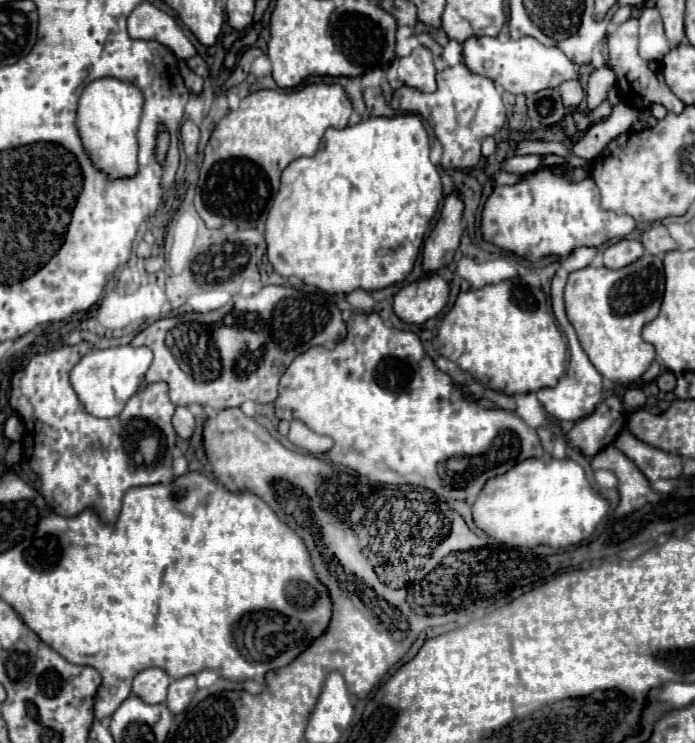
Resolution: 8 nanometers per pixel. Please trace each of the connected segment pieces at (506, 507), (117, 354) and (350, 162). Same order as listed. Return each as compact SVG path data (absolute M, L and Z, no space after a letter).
M547 456L547 458L523 460L521 464L505 472L505 476L497 476L489 480L489 484L485 484L477 502L473 504L473 518L481 530L485 530L489 536L509 546L533 548L539 544L547 544L551 548L567 548L587 540L597 530L607 510L609 510L609 500L593 490L583 468L575 460L571 458L555 460Z
M117 346L107 350L91 350L81 358L81 362L71 370L71 384L77 398L91 416L113 418L121 414L131 396L135 396L145 380L145 372L153 362L153 352L145 346Z
M397 114L397 116L371 116L367 120L361 120L353 126L345 128L329 128L325 136L321 138L321 146L315 156L311 158L297 158L293 160L281 174L281 190L269 210L267 222L265 222L265 240L267 240L267 258L273 264L275 272L279 272L283 278L297 276L305 280L307 284L313 284L321 288L327 294L343 292L349 294L357 288L363 290L381 290L387 288L395 282L403 282L407 274L413 270L413 264L419 256L423 236L429 230L429 222L433 219L433 214L439 206L439 200L443 198L443 188L441 188L441 178L435 168L435 164L429 160L429 135L423 125L422 118L417 114Z

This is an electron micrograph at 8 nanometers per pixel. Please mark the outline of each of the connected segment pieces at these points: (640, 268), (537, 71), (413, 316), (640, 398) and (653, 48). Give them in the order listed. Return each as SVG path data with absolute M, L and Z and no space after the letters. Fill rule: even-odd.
M643 256L619 270L587 266L569 274L565 312L583 350L601 376L627 384L637 380L655 360L655 348L641 338L641 328L659 314L663 290L663 264L657 256Z
M471 36L463 44L463 62L471 74L485 76L501 84L511 94L533 94L543 88L555 88L557 84L577 78L577 66L553 46L543 46L533 38L507 38L507 36Z
M429 274L401 288L393 298L393 312L407 324L423 324L435 318L449 300L449 282Z
M627 390L625 396L623 396L623 402L625 402L627 408L637 410L637 408L643 408L645 406L647 398L645 398L645 394L641 390Z
M645 8L639 18L639 56L647 62L661 62L669 48L657 8Z

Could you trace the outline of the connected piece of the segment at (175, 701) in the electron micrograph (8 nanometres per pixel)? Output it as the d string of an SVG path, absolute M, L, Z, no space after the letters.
M183 676L183 678L173 680L169 684L169 692L167 692L167 708L173 714L183 712L187 708L187 704L191 702L195 690L197 690L195 676Z

